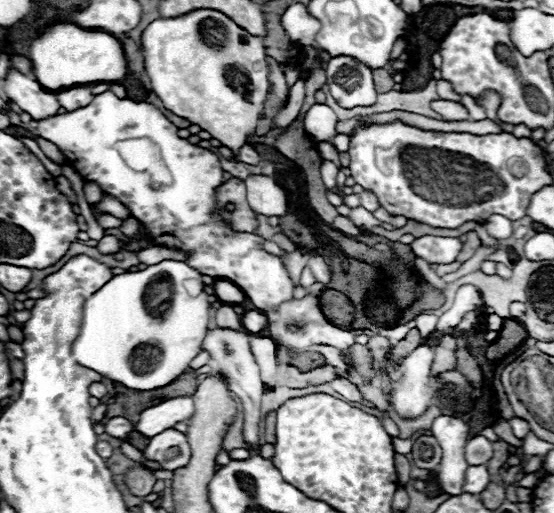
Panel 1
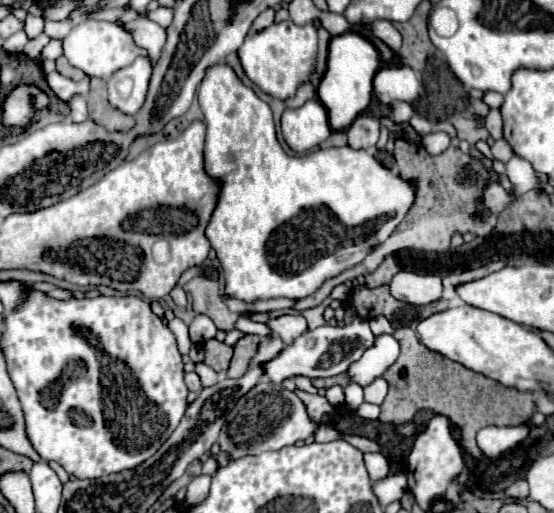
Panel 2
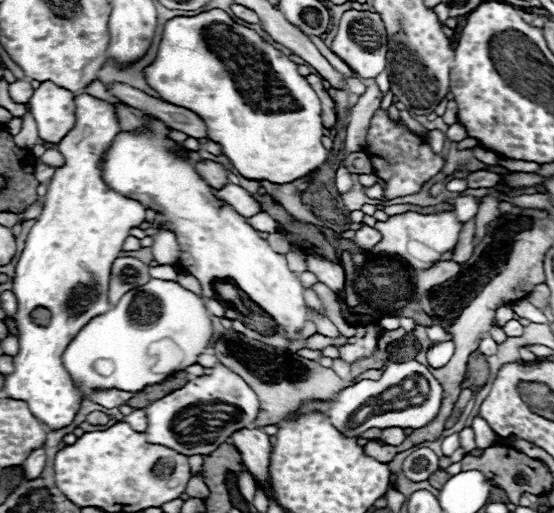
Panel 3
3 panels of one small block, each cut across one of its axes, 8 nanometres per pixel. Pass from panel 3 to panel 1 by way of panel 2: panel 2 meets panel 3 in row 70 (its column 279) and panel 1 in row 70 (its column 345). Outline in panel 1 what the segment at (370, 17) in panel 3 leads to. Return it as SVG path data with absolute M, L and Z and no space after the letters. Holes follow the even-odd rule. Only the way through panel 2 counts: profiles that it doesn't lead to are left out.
M336 56L326 66L326 84L334 100L344 108L370 106L376 102L372 70L350 56Z

